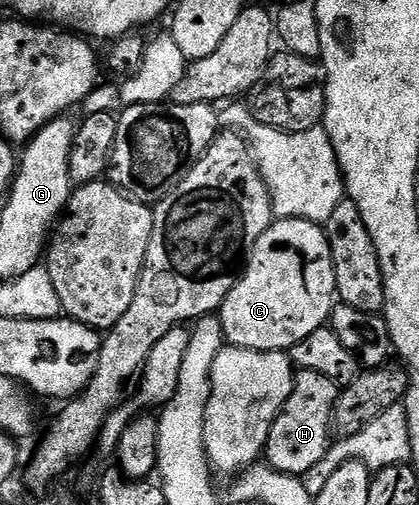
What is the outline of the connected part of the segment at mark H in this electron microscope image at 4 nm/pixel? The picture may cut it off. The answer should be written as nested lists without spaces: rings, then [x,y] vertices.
[[[298,369],[295,372],[292,393],[272,423],[264,450],[265,464],[277,473],[302,478],[329,451],[335,399],[335,394],[330,393],[330,389],[332,390],[332,382],[324,379],[324,375],[316,375],[316,371]]]

